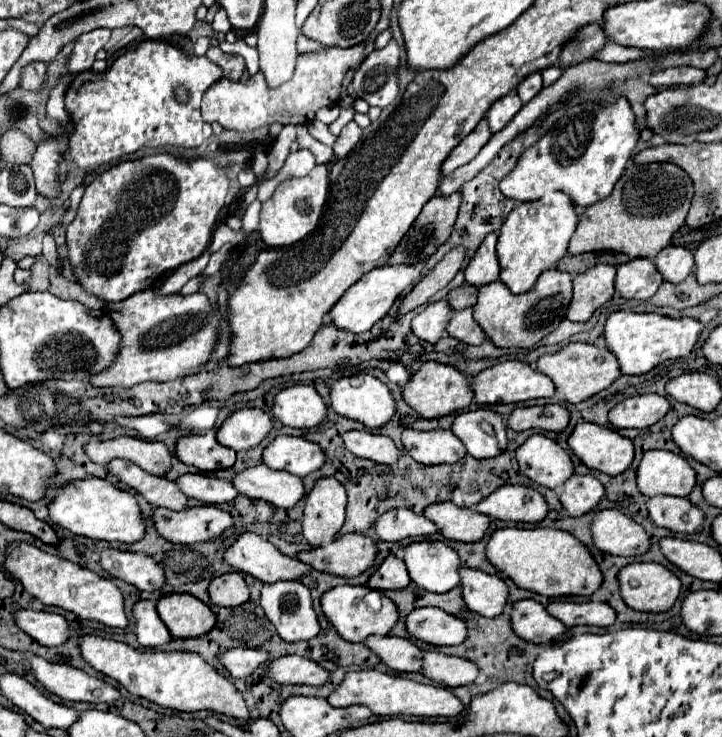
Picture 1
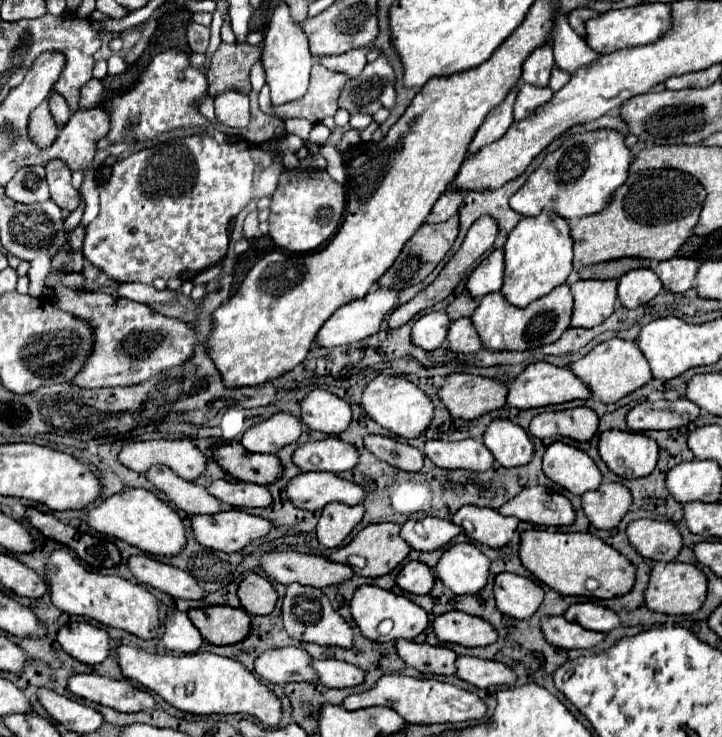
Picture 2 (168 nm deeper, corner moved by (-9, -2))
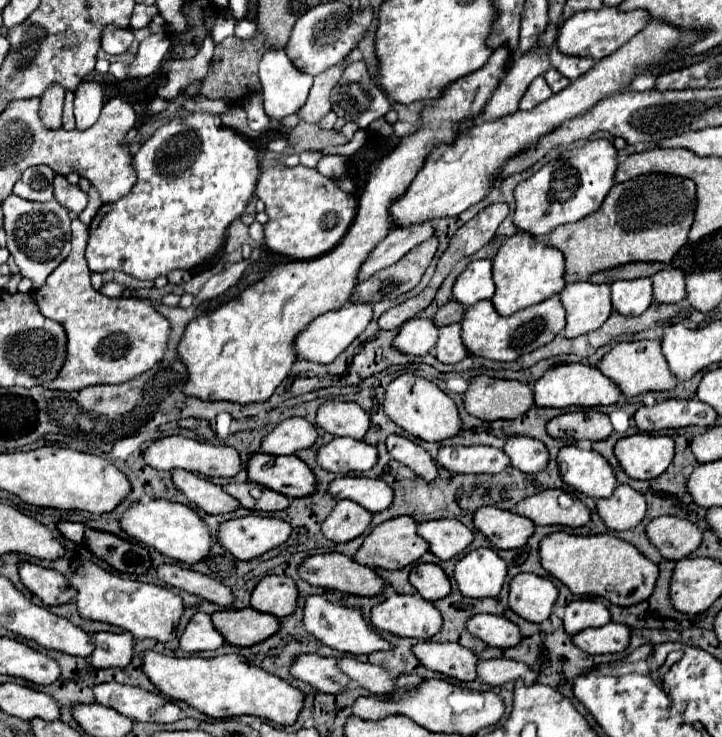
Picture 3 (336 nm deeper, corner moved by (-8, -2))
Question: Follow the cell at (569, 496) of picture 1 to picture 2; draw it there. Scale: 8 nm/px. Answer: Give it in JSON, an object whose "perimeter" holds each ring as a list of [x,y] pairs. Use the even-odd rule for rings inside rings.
{"perimeter":[[[602,482],[598,490],[590,490],[582,496],[582,508],[588,520],[600,528],[618,528],[632,504],[632,494],[618,482]]]}

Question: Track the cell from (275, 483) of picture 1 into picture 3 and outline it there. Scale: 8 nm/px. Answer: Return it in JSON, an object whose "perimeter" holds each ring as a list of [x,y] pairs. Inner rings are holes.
{"perimeter":[[[365,476],[335,478],[329,482],[327,492],[337,500],[353,500],[369,512],[381,512],[393,500],[393,490],[383,480],[371,480]]]}

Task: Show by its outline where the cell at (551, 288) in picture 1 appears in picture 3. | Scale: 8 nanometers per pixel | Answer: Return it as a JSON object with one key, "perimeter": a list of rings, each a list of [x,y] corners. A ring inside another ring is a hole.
{"perimeter":[[[551,296],[539,304],[533,304],[531,308],[523,308],[521,312],[515,312],[511,316],[501,316],[497,314],[491,300],[481,300],[465,310],[465,318],[461,320],[461,326],[463,326],[463,334],[461,334],[463,344],[471,354],[489,360],[511,362],[521,354],[533,352],[539,346],[551,342],[565,328],[565,310],[559,296]]]}

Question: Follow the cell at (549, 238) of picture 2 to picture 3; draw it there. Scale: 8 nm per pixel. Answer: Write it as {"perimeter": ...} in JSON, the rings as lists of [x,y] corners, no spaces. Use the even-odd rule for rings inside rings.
{"perimeter":[[[519,230],[505,244],[499,248],[497,256],[493,258],[493,278],[495,278],[495,296],[491,302],[495,304],[497,312],[503,316],[515,314],[527,306],[539,304],[549,296],[559,294],[565,288],[565,258],[561,250],[537,240],[537,236]]]}

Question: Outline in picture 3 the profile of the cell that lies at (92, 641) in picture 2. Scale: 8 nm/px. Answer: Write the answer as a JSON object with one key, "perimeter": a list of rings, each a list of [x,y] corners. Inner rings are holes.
{"perimeter":[[[97,632],[91,642],[95,642],[95,650],[87,656],[87,662],[93,668],[125,668],[131,660],[135,638],[129,632]]]}

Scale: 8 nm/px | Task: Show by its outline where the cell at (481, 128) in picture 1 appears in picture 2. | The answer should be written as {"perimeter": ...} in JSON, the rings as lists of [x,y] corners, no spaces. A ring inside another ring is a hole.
{"perimeter":[[[520,82],[510,90],[510,94],[504,98],[504,102],[500,106],[490,110],[490,114],[486,116],[486,122],[482,122],[482,126],[478,128],[478,132],[470,144],[470,150],[468,150],[470,154],[480,150],[482,146],[492,144],[494,140],[498,140],[506,134],[506,130],[514,122],[514,102],[516,102],[518,90],[520,90]]]}

